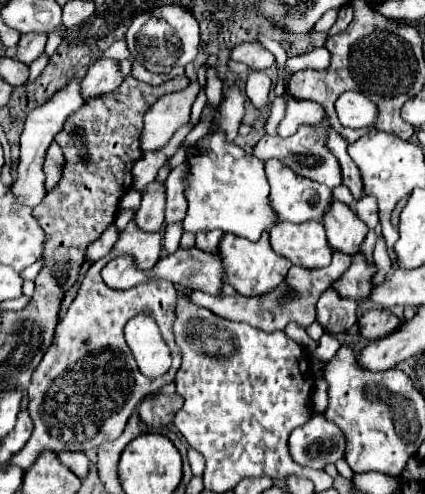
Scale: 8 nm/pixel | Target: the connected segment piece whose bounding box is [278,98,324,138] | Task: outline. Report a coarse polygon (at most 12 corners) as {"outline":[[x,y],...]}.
{"outline":[[286,100],[286,116],[278,136],[290,136],[300,124],[318,124],[322,106]]}

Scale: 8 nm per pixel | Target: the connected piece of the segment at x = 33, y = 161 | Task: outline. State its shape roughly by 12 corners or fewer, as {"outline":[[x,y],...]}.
{"outline":[[72,80],[34,108],[20,136],[12,194],[31,208],[44,200],[44,154],[84,102]]}

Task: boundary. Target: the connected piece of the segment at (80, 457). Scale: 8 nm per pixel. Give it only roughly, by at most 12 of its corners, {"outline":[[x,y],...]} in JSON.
{"outline":[[58,452],[58,460],[78,478],[90,470],[84,452]]}

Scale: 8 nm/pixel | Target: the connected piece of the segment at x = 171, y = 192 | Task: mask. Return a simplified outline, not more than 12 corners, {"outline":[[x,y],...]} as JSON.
{"outline":[[184,164],[166,178],[164,224],[182,222],[186,214]]}

